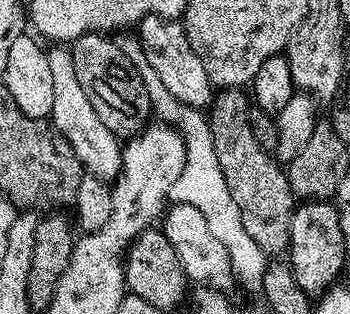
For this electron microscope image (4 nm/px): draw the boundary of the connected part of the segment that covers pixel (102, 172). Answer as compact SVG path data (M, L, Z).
M64 43L53 44L51 48L47 50L54 82L51 124L68 140L70 147L74 147L74 155L78 155L81 165L91 176L115 179L120 174L124 159L121 138L114 136L110 127L98 119L98 111L94 111L90 99L86 99L86 91L82 91L82 83L78 83L78 74L74 72L71 48Z

